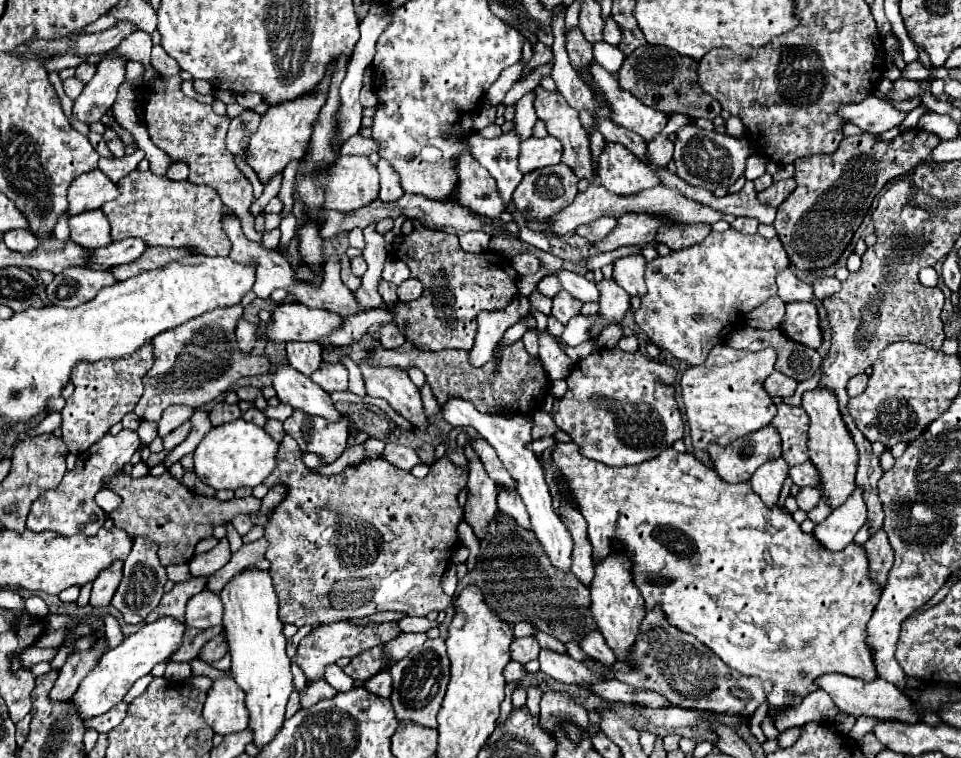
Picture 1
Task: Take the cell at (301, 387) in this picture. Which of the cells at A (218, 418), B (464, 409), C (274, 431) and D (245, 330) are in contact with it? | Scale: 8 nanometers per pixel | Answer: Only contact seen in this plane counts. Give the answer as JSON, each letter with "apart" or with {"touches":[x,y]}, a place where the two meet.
{"A":"apart","B":"apart","C":"apart","D":"apart"}

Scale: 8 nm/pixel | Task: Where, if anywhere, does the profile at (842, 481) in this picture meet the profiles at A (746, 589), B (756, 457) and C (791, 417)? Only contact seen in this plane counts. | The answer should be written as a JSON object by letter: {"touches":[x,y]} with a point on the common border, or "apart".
{"A":"apart","B":"apart","C":{"touches":[807,431]}}

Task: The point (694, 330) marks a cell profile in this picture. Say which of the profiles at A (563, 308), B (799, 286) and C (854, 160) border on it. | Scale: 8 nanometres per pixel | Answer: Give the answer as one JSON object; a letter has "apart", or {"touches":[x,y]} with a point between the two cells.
{"A":"apart","B":{"touches":[775,279]},"C":{"touches":[783,248]}}

